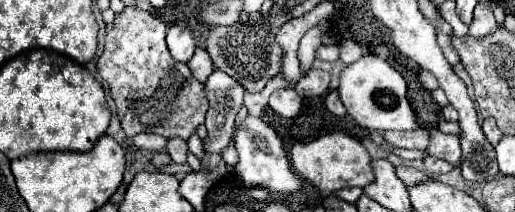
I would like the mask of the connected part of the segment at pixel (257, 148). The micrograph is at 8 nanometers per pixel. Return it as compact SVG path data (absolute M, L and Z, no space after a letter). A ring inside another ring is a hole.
M247 117L243 121L243 125L239 127L237 135L235 135L235 147L239 153L239 163L235 165L235 175L241 177L241 181L245 183L247 189L251 187L261 187L267 189L269 193L279 192L296 192L301 189L299 177L293 175L287 155L283 151L283 143L279 139L279 135L261 119L255 117Z

